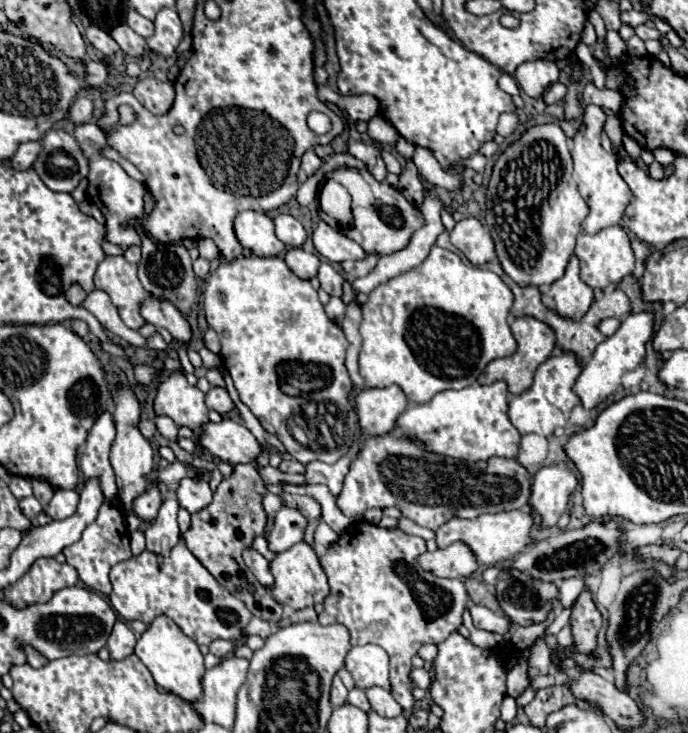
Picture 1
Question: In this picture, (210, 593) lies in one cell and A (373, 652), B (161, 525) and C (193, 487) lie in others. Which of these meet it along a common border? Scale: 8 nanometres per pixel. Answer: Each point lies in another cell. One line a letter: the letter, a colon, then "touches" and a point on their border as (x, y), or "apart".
A: apart
B: touches (172, 546)
C: touches (186, 510)

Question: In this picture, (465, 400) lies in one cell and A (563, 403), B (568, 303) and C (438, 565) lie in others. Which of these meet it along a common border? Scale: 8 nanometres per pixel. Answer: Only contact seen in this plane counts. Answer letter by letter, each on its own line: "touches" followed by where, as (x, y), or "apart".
A: touches (509, 418)
B: apart
C: apart

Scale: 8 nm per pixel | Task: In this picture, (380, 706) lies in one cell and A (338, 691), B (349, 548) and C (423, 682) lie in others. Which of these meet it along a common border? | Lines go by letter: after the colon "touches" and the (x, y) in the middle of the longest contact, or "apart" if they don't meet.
A: apart
B: touches (397, 701)
C: apart

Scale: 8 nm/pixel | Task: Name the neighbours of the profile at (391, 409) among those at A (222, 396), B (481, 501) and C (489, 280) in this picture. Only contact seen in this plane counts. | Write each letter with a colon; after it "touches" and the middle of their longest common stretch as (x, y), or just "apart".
A: apart
B: touches (381, 434)
C: touches (388, 386)

